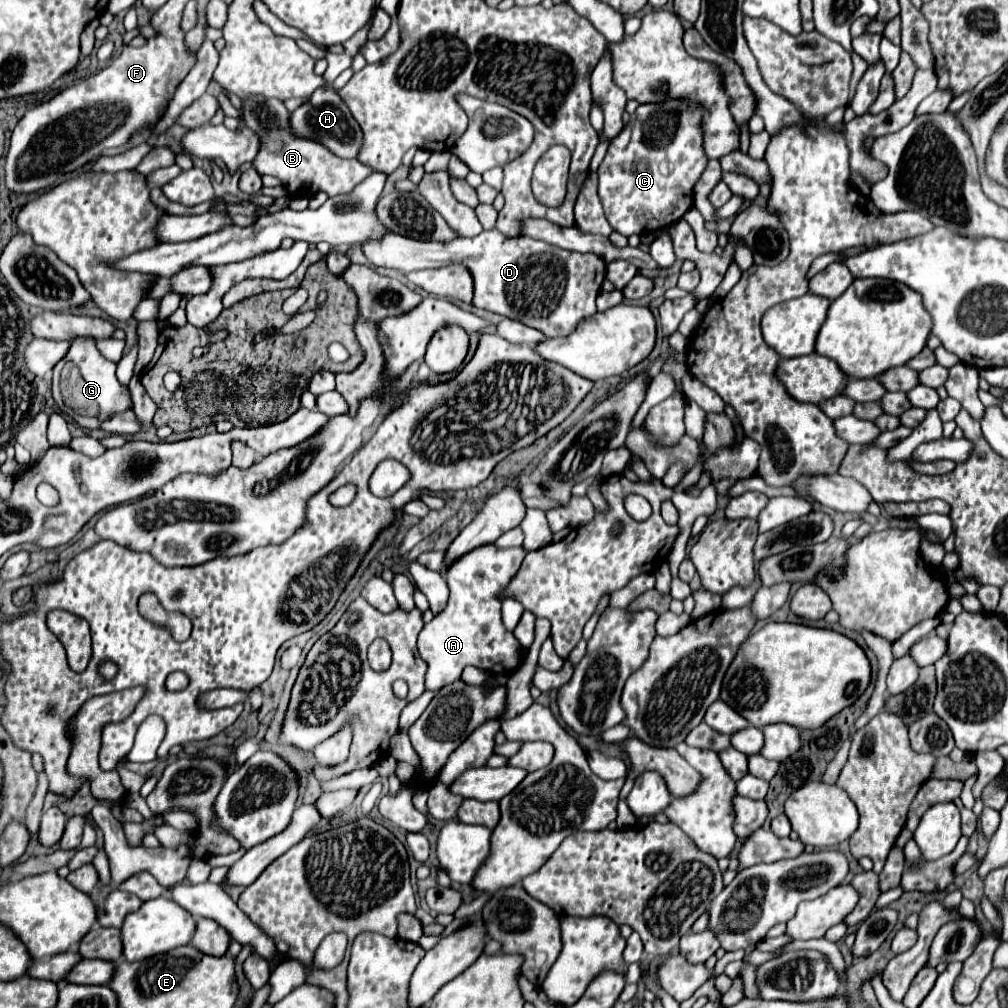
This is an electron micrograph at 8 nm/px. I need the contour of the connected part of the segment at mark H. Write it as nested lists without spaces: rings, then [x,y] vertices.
[[[319,87],[311,95],[309,103],[305,103],[297,111],[293,111],[291,125],[293,125],[295,133],[327,145],[339,157],[357,157],[357,153],[361,149],[361,143],[363,143],[363,135],[361,135],[361,129],[359,129],[357,121],[353,119],[347,105],[343,105],[339,95],[335,95],[333,87],[327,87],[327,89]]]

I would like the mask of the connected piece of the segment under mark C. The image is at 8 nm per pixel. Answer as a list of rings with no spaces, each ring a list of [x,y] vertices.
[[[665,101],[663,105],[639,105],[637,111],[633,113],[631,121],[625,125],[625,129],[615,139],[611,139],[609,149],[607,149],[607,155],[605,155],[605,159],[603,159],[597,175],[599,175],[599,197],[601,197],[601,203],[603,203],[603,209],[605,209],[605,217],[607,217],[609,225],[615,231],[619,231],[625,237],[661,231],[661,229],[669,227],[671,223],[677,223],[693,207],[693,187],[701,179],[701,175],[703,175],[703,171],[707,167],[707,161],[709,161],[707,155],[705,155],[705,149],[703,149],[703,131],[701,131],[703,113],[705,113],[703,105],[695,105],[693,101]]]

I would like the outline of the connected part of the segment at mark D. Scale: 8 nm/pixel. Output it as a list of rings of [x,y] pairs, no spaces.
[[[497,229],[483,231],[473,239],[461,239],[457,237],[455,241],[449,243],[437,243],[437,241],[419,241],[403,235],[385,235],[381,241],[369,241],[363,245],[365,257],[379,267],[389,267],[389,269],[399,269],[401,273],[409,271],[419,271],[419,269],[439,269],[449,263],[463,263],[471,277],[473,277],[473,305],[479,309],[487,309],[493,313],[499,313],[503,317],[521,321],[537,331],[541,331],[545,337],[561,337],[567,333],[573,333],[575,325],[597,313],[595,307],[595,297],[601,289],[601,283],[605,279],[605,269],[607,263],[593,255],[593,253],[575,253],[575,251],[565,251],[553,245],[547,245],[545,241],[537,241],[531,237],[515,237],[509,239]]]

